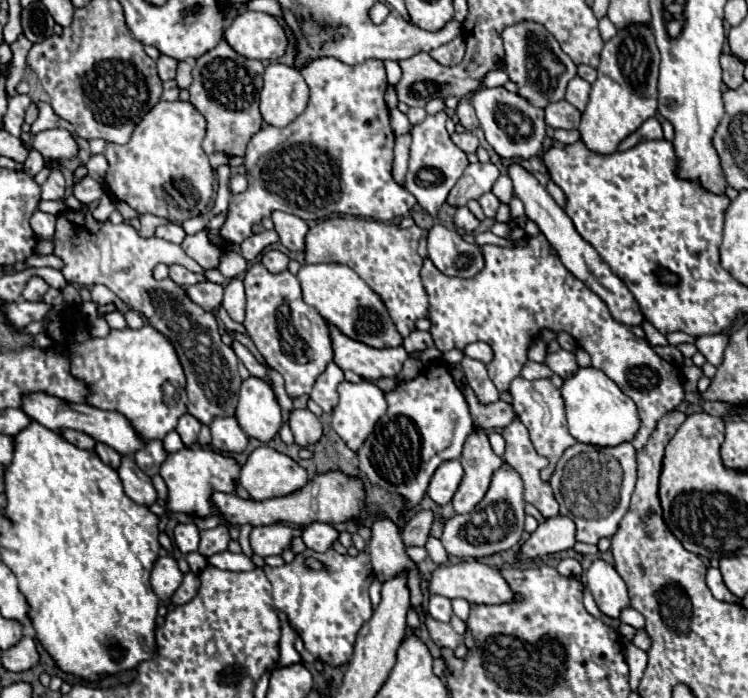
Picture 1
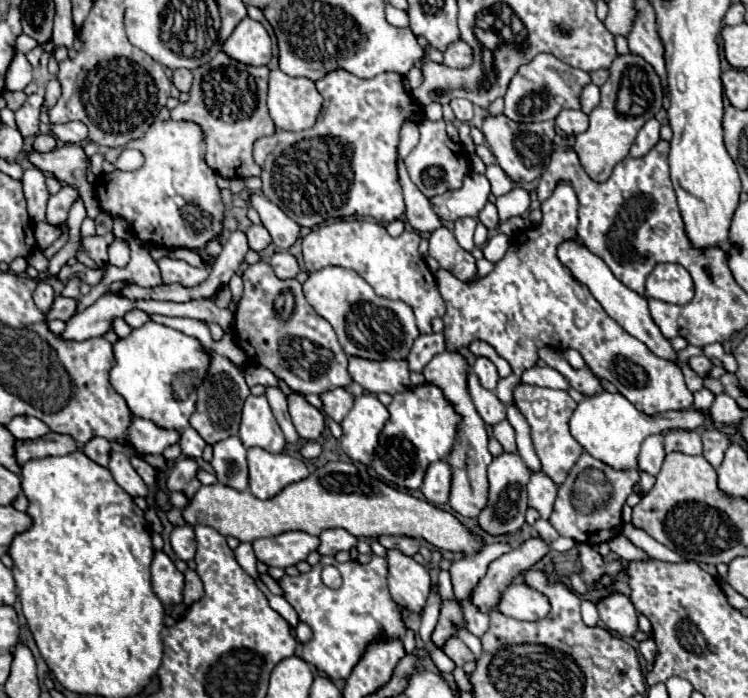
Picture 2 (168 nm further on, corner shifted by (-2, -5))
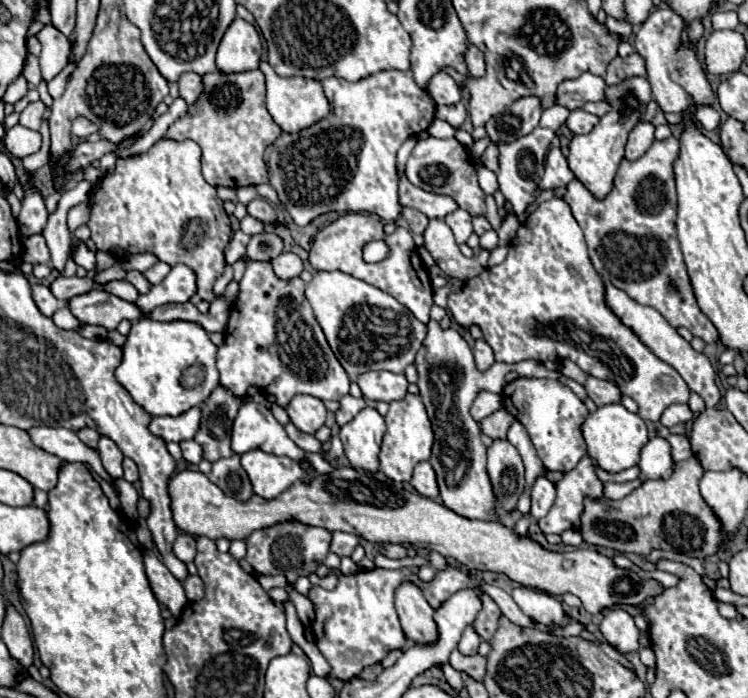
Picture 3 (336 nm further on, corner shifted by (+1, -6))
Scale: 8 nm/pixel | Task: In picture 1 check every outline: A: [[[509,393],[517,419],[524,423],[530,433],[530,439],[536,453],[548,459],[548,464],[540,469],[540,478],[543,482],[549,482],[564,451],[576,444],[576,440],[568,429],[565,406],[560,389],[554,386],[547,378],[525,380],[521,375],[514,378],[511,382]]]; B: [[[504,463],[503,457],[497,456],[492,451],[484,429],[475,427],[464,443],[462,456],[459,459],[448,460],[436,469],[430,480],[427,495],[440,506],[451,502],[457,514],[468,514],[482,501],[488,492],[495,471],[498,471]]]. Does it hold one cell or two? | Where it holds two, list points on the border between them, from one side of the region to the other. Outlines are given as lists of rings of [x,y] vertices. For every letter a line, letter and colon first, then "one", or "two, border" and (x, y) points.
A: one
B: two, border (459, 459), (463, 474), (451, 498), (451, 503)

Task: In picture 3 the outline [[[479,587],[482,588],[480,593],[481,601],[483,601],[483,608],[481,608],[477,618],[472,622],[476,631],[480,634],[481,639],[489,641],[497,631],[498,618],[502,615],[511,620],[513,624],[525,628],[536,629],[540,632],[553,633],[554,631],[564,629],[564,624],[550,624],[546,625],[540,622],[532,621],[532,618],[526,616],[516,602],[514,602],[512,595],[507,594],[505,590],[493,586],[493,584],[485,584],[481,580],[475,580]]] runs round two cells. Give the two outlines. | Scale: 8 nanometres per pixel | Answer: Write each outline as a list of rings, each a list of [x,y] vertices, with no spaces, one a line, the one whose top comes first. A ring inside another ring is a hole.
[[[475,580],[482,591],[497,603],[502,615],[511,620],[513,624],[518,624],[519,626],[525,628],[536,629],[540,632],[553,633],[554,631],[564,629],[564,624],[550,624],[546,625],[540,622],[532,621],[532,618],[526,616],[519,607],[517,607],[516,602],[514,602],[512,595],[507,594],[505,590],[493,586],[493,584],[485,584],[481,580]]]
[[[482,592],[480,596],[481,601],[483,601],[483,608],[477,614],[472,625],[476,628],[482,640],[489,641],[493,638],[494,632],[497,631],[498,618],[502,616],[502,613],[497,603],[488,594]]]

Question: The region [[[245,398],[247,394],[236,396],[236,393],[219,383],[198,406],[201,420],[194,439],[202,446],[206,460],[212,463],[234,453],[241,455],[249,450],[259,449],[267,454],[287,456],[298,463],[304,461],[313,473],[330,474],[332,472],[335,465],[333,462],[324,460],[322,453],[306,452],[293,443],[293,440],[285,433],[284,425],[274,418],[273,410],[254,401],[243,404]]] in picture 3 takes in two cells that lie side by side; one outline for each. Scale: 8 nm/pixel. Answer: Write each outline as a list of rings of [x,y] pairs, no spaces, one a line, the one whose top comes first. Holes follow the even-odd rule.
[[[219,383],[198,406],[201,420],[194,439],[202,446],[203,456],[209,462],[234,454],[231,448],[233,421],[245,398],[247,394],[236,396],[236,393]]]
[[[254,401],[247,402],[239,408],[236,420],[233,421],[231,448],[237,455],[245,454],[249,450],[259,449],[267,454],[287,456],[298,463],[304,461],[310,466],[313,473],[330,474],[335,467],[333,462],[331,463],[323,459],[322,453],[306,452],[306,450],[299,448],[285,433],[284,425],[281,425],[274,418],[273,410],[270,410],[264,404],[258,404]]]

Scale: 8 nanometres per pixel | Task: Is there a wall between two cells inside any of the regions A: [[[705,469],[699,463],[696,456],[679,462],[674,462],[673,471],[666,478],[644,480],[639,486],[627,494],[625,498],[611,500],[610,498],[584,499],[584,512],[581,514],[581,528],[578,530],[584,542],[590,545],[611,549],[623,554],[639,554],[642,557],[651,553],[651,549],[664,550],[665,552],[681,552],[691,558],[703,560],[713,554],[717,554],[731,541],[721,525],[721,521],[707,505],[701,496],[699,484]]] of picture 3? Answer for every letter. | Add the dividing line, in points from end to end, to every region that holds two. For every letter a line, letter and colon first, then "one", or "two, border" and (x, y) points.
A: one

